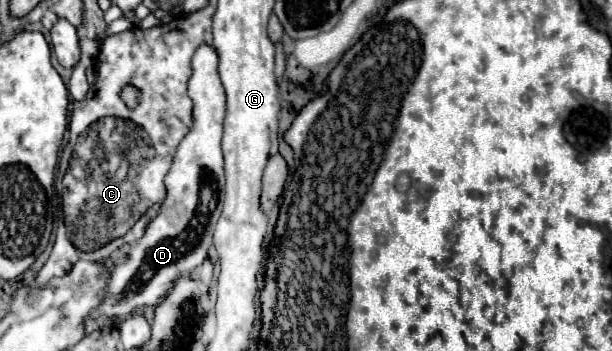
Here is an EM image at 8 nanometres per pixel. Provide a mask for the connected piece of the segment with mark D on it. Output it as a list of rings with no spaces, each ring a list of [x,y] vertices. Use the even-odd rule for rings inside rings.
[[[201,44],[191,60],[193,74],[187,86],[189,98],[193,100],[193,124],[189,134],[179,144],[173,166],[165,176],[167,198],[157,218],[147,226],[143,238],[129,246],[127,262],[113,266],[107,298],[99,306],[101,314],[115,322],[143,306],[157,306],[171,290],[173,280],[197,268],[209,254],[213,230],[221,216],[225,196],[221,136],[227,112],[227,96],[217,66],[217,50],[209,44]]]

